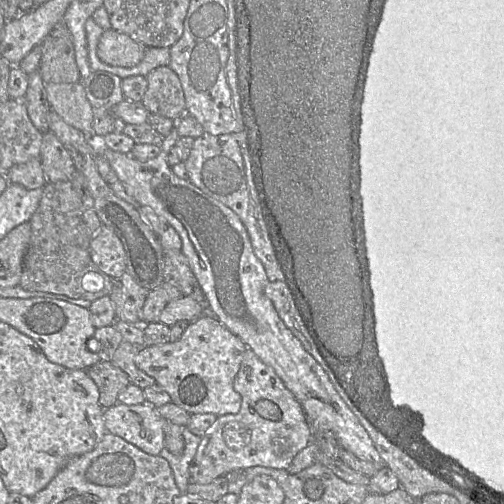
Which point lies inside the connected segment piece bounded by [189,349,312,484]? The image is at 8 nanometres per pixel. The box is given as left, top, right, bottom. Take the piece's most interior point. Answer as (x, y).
(270, 429)

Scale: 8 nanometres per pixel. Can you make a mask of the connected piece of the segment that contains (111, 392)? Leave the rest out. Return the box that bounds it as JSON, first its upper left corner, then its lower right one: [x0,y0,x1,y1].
[86,357,131,409]

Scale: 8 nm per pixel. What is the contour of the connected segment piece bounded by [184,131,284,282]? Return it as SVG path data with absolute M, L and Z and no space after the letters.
M204 132L194 139L189 157L184 161L188 180L209 197L234 211L243 223L255 256L262 263L269 282L283 281L262 216L254 185L245 132L212 135Z

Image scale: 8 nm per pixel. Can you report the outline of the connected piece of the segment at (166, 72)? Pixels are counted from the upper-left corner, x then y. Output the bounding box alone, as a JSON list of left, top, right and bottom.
[142,66,186,121]

